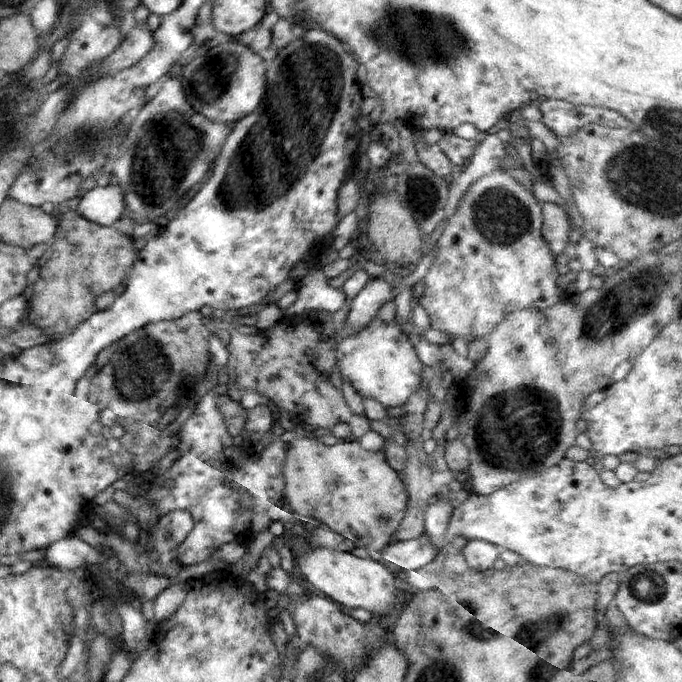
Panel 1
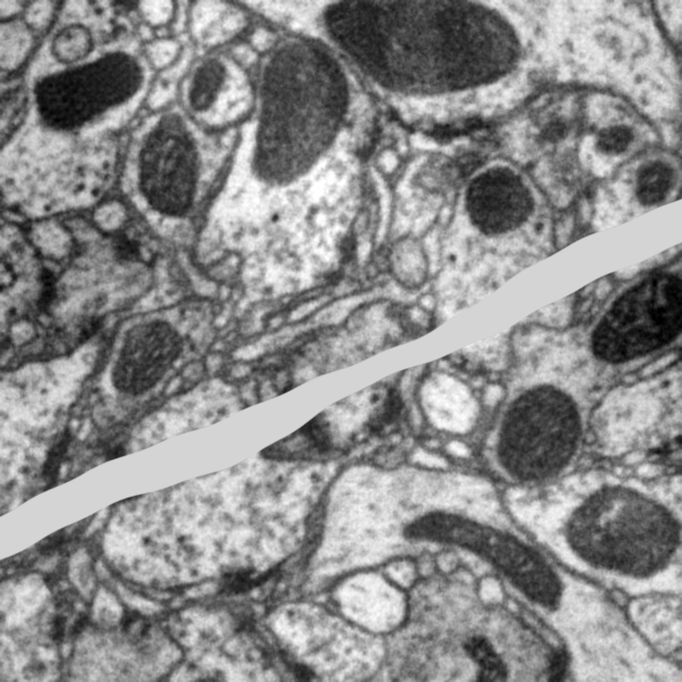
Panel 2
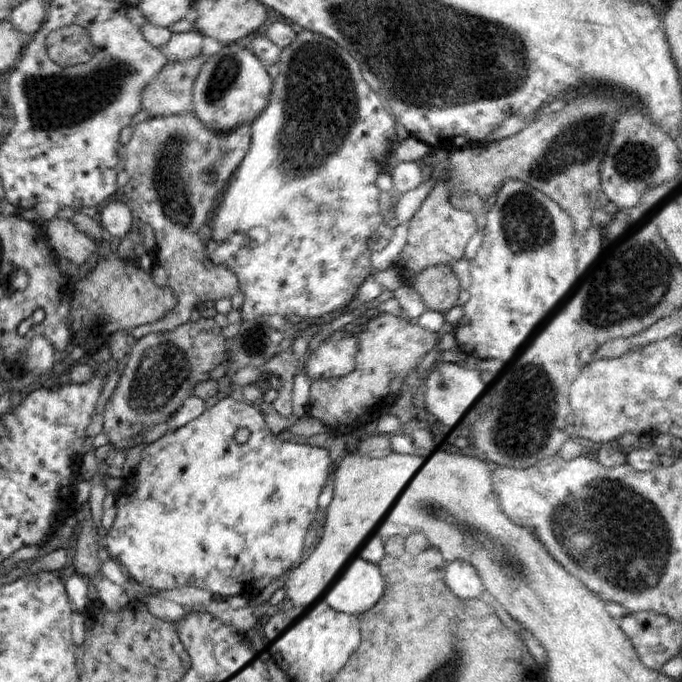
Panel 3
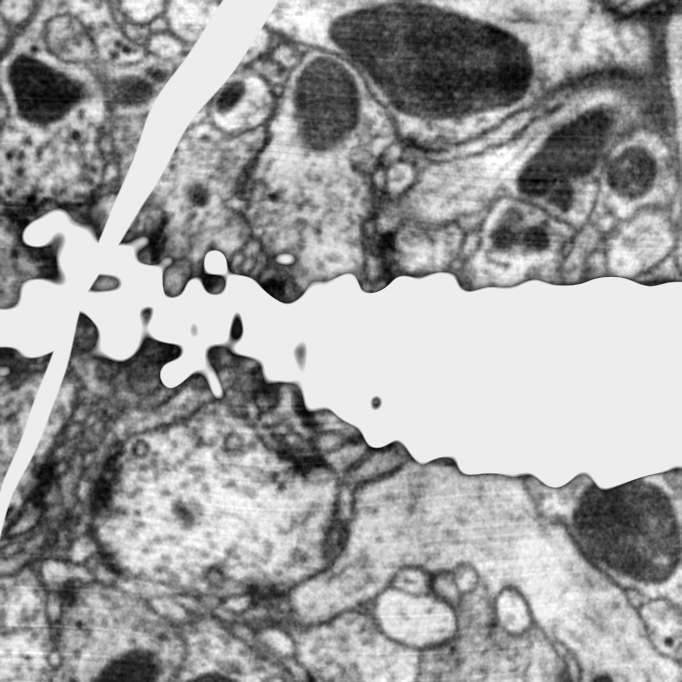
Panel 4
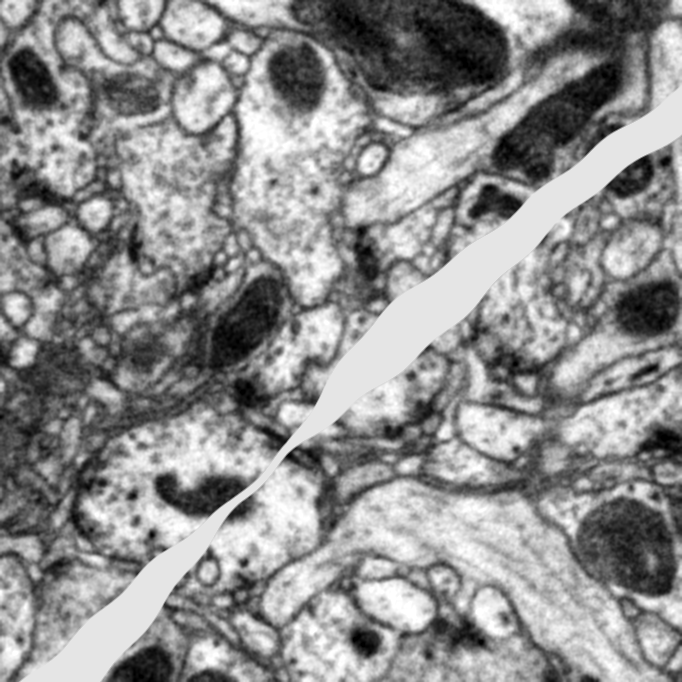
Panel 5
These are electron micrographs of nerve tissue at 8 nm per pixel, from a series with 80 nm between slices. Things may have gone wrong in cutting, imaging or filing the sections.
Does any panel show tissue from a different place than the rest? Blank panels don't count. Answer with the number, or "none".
none

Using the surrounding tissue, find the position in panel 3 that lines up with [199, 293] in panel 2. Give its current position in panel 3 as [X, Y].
[202, 313]

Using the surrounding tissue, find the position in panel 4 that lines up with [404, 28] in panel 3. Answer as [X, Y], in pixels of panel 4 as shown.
[412, 40]

